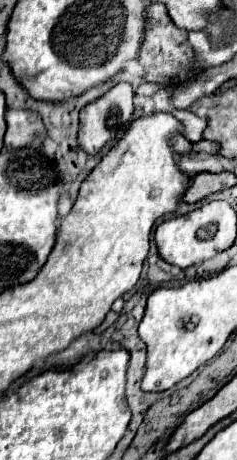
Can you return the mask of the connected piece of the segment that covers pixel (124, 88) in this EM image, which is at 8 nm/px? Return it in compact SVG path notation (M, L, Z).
M117 83L101 99L83 107L77 145L89 157L95 157L109 141L121 137L131 117L133 87L129 83Z

